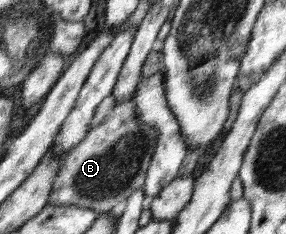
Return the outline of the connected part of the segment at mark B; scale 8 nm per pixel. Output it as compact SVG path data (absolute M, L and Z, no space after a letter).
M131 100L111 109L101 125L89 131L73 151L65 155L60 173L55 178L48 205L78 206L94 209L100 215L125 204L134 191L144 187L152 157L159 141L158 131L142 124L136 117L136 104Z

